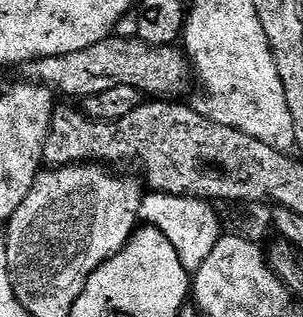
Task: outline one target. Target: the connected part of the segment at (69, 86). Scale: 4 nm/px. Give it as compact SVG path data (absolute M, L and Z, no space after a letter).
M114 35L83 51L71 51L71 55L27 61L23 72L26 82L46 85L54 94L66 93L78 99L99 95L99 91L111 91L111 87L135 87L149 99L177 99L181 85L187 84L189 77L191 81L191 62L184 48L177 45L152 45L143 43L135 35Z

